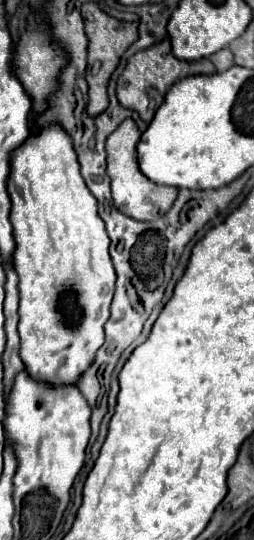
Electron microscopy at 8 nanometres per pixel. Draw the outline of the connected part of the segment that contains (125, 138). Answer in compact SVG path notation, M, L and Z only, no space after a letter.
M124 119L106 139L106 163L108 163L108 177L112 179L112 199L114 205L128 217L138 221L152 221L164 215L172 203L176 201L178 189L156 185L152 183L138 167L136 161L136 143L140 139L140 131L132 119Z

